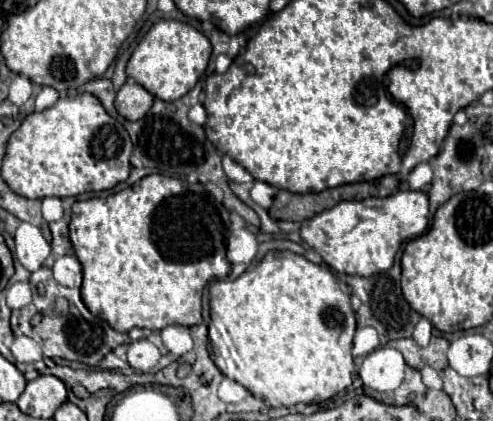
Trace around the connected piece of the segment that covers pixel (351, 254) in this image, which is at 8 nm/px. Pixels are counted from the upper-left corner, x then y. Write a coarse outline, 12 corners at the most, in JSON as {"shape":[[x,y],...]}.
{"shape":[[428,194],[338,202],[302,240],[340,274],[388,270],[428,228]]}

